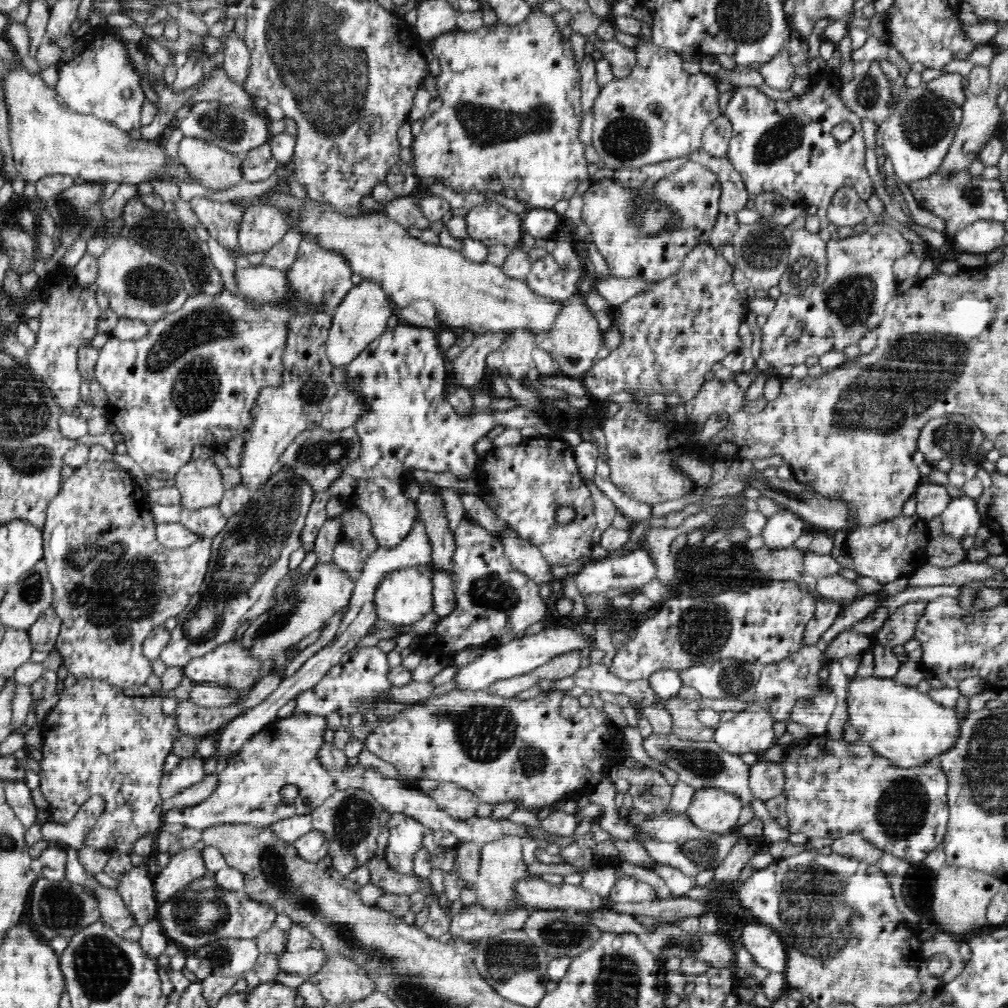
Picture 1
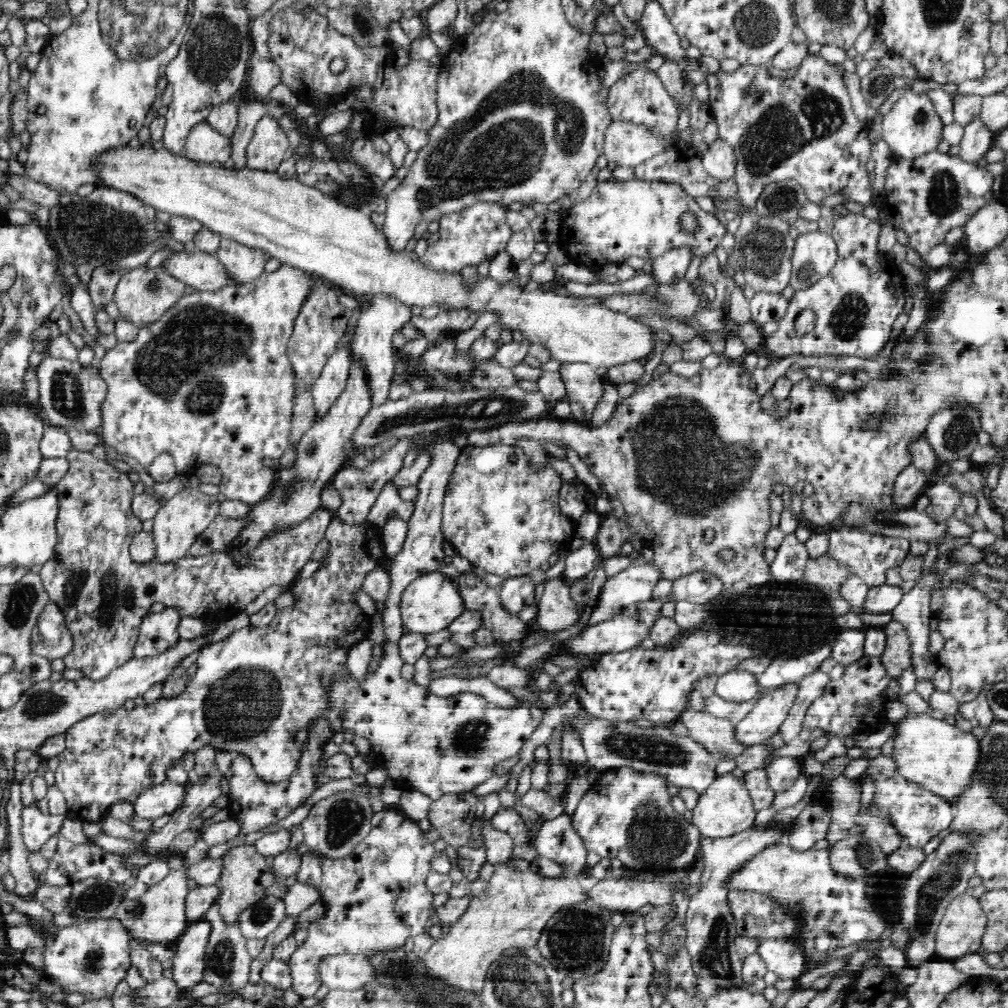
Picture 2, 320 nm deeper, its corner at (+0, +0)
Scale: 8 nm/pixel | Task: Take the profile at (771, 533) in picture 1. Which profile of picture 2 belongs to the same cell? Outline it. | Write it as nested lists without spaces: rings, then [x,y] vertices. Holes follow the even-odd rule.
[[[793,533],[785,536],[776,551],[776,559],[770,564],[773,579],[777,582],[802,580],[806,562],[809,560],[805,544],[801,544]]]

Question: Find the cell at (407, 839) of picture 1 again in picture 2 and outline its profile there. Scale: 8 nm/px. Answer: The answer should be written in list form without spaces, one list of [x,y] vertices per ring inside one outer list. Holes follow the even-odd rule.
[[[386,807],[383,811],[375,812],[371,823],[370,834],[344,858],[331,859],[312,850],[301,854],[296,880],[300,884],[315,886],[319,899],[326,906],[322,918],[310,923],[306,941],[296,947],[287,960],[293,979],[292,990],[301,1000],[314,996],[320,988],[322,983],[318,978],[318,968],[324,958],[346,953],[382,954],[387,949],[409,947],[413,937],[428,931],[426,922],[436,912],[432,905],[433,894],[425,883],[431,871],[431,858],[435,853],[434,845],[426,839],[426,832],[420,829],[417,821],[394,808]]]

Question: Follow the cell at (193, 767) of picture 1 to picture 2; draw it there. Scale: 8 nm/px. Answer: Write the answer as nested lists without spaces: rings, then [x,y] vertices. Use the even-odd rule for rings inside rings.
[[[170,781],[148,788],[133,802],[135,816],[154,821],[164,814],[172,814],[182,806],[186,790],[187,786]]]

